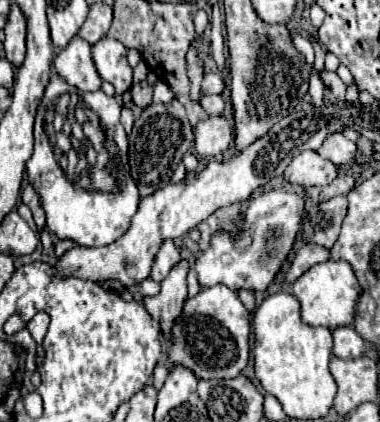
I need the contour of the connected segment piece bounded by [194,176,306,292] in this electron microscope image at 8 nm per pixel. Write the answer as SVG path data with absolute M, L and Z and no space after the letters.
M284 176L268 180L256 188L248 198L248 206L240 214L240 232L232 236L226 230L218 230L210 238L210 246L196 258L194 270L202 288L224 284L230 290L264 292L280 272L288 254L292 252L294 240L300 232L306 204L306 188L288 182Z

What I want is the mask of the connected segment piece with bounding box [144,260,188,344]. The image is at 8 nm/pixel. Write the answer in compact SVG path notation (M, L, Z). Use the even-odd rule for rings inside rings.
M182 260L168 274L168 280L160 284L162 286L160 294L152 298L144 298L144 306L150 312L150 316L158 320L166 344L172 340L172 328L176 320L182 316L182 308L186 302L186 272L188 272L188 264L186 260Z

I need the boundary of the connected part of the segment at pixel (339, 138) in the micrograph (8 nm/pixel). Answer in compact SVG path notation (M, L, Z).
M336 134L336 136L330 136L322 148L318 150L324 158L332 160L334 164L338 166L344 166L344 164L350 164L354 162L354 156L356 156L356 144L350 142L348 138L344 138L342 134Z

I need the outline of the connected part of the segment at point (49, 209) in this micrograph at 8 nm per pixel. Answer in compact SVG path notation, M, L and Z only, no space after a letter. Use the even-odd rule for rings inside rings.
M42 108L36 116L34 124L34 154L26 164L28 182L34 186L34 190L40 196L42 208L46 212L46 226L52 234L58 238L70 238L74 244L80 246L106 246L112 240L120 238L138 208L138 188L134 184L128 169L122 170L122 178L118 178L118 190L116 192L102 192L102 190L84 190L78 184L72 184L62 168L58 166L52 146L48 142L48 136L44 132L44 114Z

